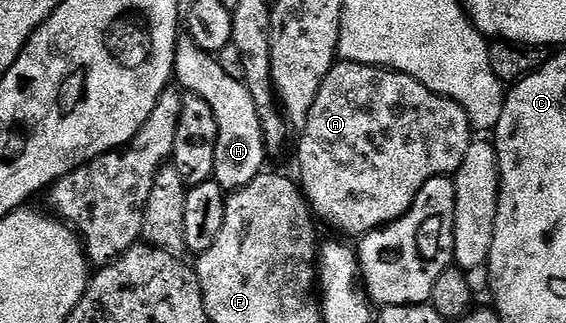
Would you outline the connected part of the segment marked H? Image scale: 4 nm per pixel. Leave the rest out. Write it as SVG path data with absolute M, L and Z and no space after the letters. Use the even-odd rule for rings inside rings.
M189 38L179 39L174 51L174 75L179 89L204 98L208 106L212 106L212 114L216 114L216 162L214 175L216 183L226 193L238 192L248 182L263 175L268 159L266 143L262 137L262 119L256 110L256 102L252 102L252 94L248 94L245 84L237 75L226 72L219 57L213 52L200 50L196 42Z

